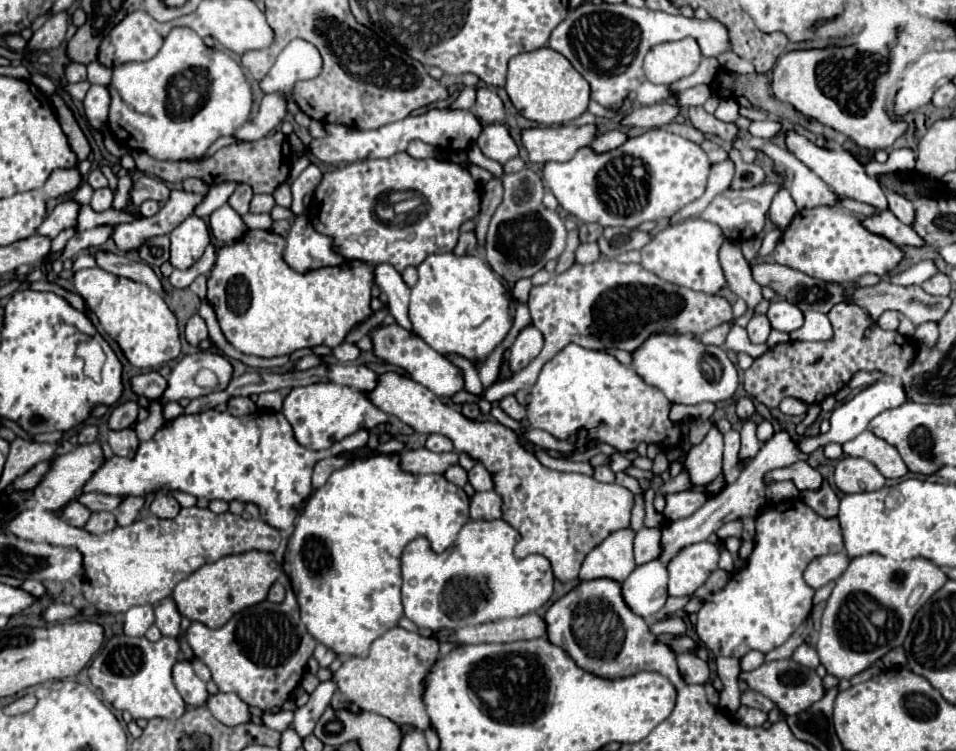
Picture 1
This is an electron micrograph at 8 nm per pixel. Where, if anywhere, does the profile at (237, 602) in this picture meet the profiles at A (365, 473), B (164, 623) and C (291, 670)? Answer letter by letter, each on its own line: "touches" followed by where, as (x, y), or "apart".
A: touches (282, 568)
B: touches (176, 606)
C: touches (229, 618)

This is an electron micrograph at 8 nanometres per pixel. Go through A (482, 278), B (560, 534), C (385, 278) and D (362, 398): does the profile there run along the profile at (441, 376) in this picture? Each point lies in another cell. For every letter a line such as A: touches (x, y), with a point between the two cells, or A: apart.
A: touches (429, 345)
B: touches (426, 388)
C: touches (404, 329)
D: apart

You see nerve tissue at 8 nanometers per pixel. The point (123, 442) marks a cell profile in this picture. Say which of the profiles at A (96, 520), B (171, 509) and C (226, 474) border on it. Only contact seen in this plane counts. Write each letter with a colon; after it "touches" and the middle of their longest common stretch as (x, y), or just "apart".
A: apart
B: apart
C: touches (123, 457)

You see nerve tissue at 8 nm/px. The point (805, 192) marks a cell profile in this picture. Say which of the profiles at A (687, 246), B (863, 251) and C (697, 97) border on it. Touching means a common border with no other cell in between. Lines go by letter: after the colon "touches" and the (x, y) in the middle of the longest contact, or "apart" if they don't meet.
A: apart
B: touches (819, 205)
C: apart

